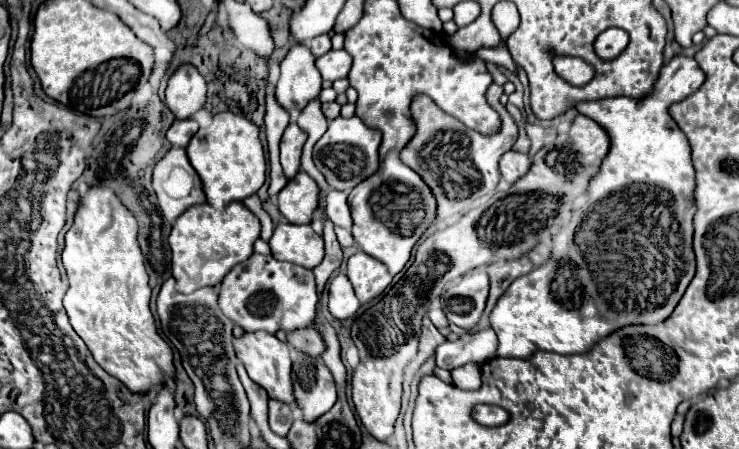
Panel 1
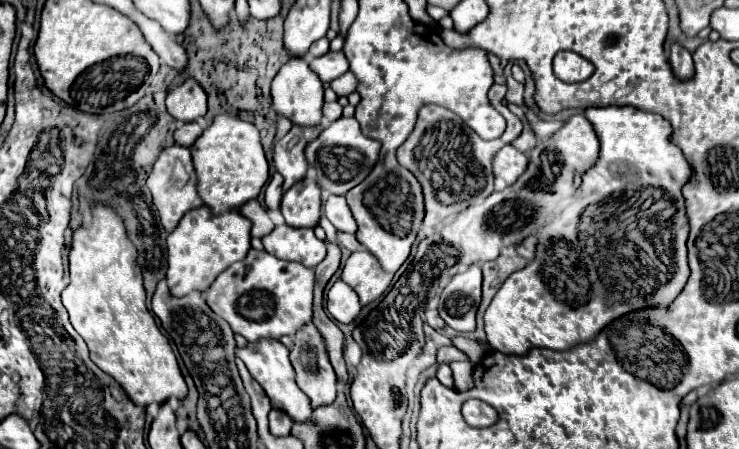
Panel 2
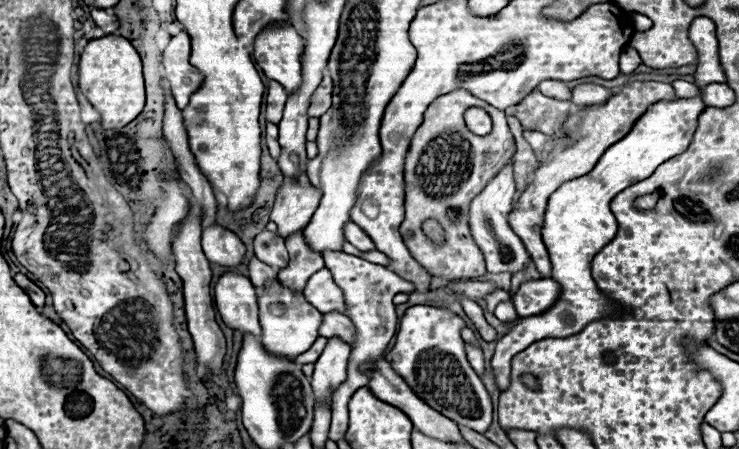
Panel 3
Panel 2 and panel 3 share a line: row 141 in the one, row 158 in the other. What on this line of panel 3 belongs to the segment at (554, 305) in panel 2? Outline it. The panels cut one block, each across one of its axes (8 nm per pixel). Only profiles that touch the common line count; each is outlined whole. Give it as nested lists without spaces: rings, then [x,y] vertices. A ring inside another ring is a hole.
[[[700,96],[654,104],[654,108],[648,108],[648,112],[636,120],[632,130],[622,140],[612,144],[600,156],[598,164],[586,176],[562,184],[550,196],[542,226],[542,240],[552,260],[552,278],[564,288],[564,300],[560,300],[552,312],[544,312],[544,316],[520,320],[502,340],[498,340],[492,368],[500,390],[504,390],[510,382],[512,356],[528,348],[532,342],[542,338],[568,338],[582,332],[586,324],[616,316],[620,312],[616,302],[612,302],[590,276],[592,256],[604,248],[604,244],[608,244],[618,230],[616,218],[610,212],[610,202],[618,192],[648,178],[660,164],[686,150],[692,140],[692,132],[696,130],[698,116],[704,108],[706,106],[702,104]]]

